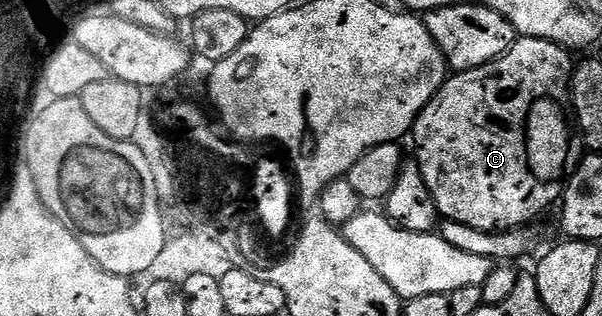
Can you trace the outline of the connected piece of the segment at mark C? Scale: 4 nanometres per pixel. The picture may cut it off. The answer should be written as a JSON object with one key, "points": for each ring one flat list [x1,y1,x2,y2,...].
{"points":[[519,37,511,46,508,53,502,53,495,61,488,65,482,65,476,69,470,69,464,73,455,73,448,76,440,87,435,98,419,112,419,118,415,121,413,138,415,137,415,157,421,175,425,179,425,187,433,195,433,203,437,203,437,211,440,218,447,218,457,223,467,224,479,231,502,232,524,228,531,223,537,215,549,208,561,195,563,181,574,165,573,141,571,129,567,125,565,107,570,100,571,79,573,76,572,54,561,45,554,45,545,39,533,39,532,37]]}

